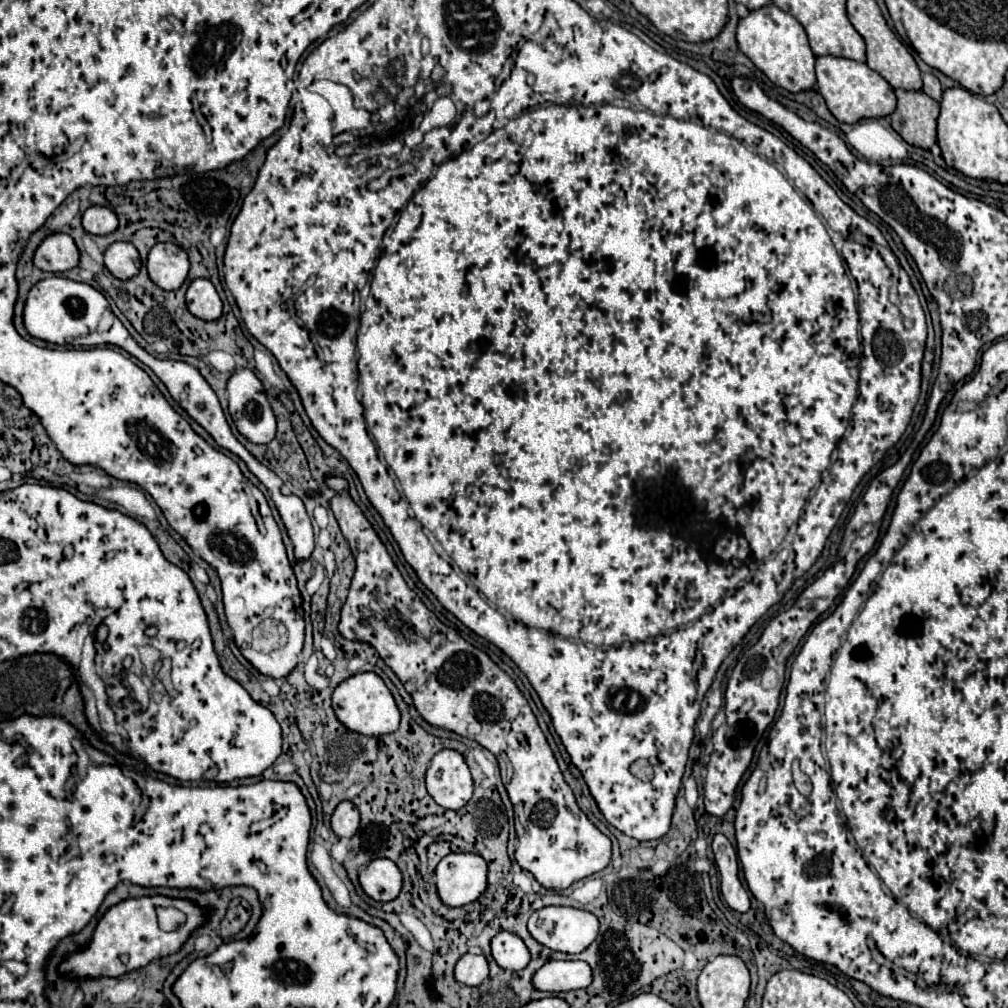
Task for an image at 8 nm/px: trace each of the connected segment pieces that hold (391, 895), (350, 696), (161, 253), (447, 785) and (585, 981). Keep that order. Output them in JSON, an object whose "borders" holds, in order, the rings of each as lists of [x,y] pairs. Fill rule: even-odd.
{"borders":[[[[376,858],[360,872],[360,884],[374,900],[390,902],[400,894],[402,874],[392,860]]],[[[374,672],[354,674],[348,680],[344,680],[332,694],[332,706],[336,710],[338,720],[346,728],[366,734],[366,736],[392,734],[398,730],[398,724],[400,724],[400,710],[394,702],[394,696],[388,690],[388,686],[384,684],[384,680]]],[[[156,244],[148,254],[150,280],[162,290],[178,290],[184,284],[188,270],[188,254],[176,244]]],[[[440,750],[426,772],[428,794],[444,808],[458,810],[472,796],[472,774],[462,754],[456,750]]],[[[582,960],[546,962],[532,978],[534,988],[544,992],[568,992],[588,988],[592,982],[592,968]]]]}

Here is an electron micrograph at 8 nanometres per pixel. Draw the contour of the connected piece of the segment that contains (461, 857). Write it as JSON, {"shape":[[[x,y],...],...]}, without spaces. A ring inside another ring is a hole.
{"shape":[[[472,852],[448,854],[436,868],[436,886],[446,906],[466,906],[484,894],[488,886],[488,864]]]}

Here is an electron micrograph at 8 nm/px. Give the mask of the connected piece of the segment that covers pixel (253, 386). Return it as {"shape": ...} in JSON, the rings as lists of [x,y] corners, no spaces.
{"shape":[[[250,368],[236,370],[228,380],[228,394],[228,410],[238,432],[250,442],[268,444],[276,434],[276,418],[256,374]]]}

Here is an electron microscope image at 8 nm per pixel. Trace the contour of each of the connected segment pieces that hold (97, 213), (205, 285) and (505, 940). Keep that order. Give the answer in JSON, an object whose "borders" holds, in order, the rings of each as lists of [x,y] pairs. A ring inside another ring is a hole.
{"borders":[[[[90,206],[82,216],[82,226],[90,234],[106,236],[118,228],[118,218],[110,208],[104,206]]],[[[198,278],[186,292],[188,310],[200,320],[218,320],[222,316],[222,300],[210,280]]],[[[500,932],[492,940],[492,956],[504,970],[522,970],[530,962],[530,952],[522,938],[510,932]]]]}

